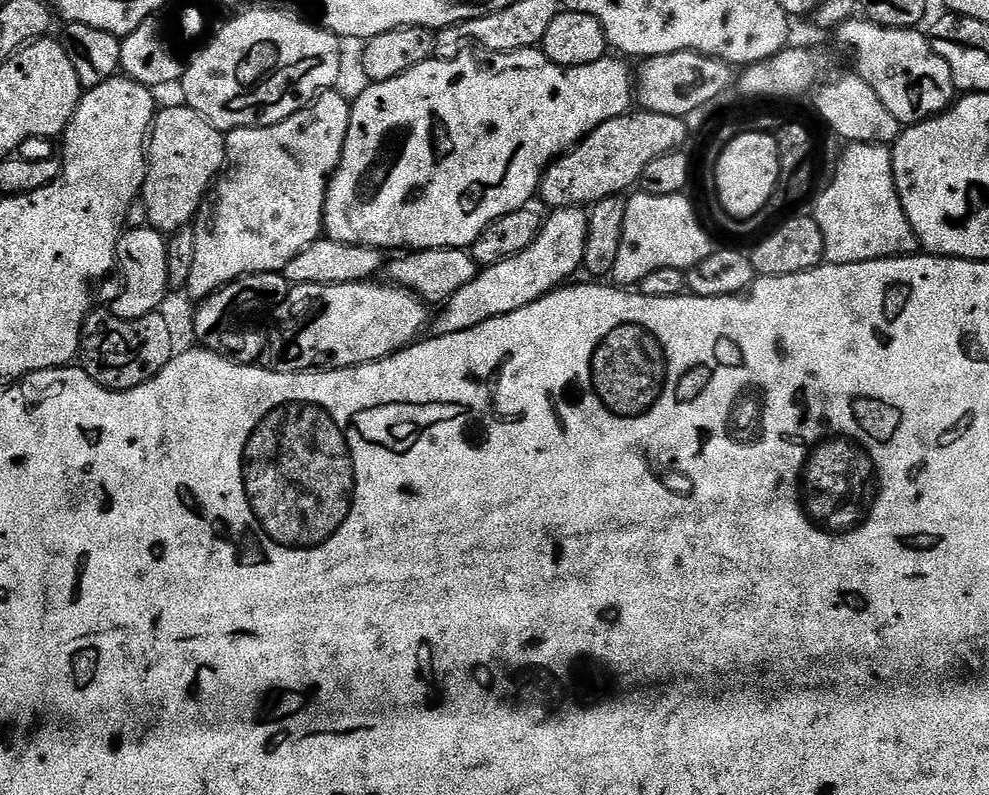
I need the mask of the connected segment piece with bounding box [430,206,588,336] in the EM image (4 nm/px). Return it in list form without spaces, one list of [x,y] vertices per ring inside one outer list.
[[[583,207],[575,208],[557,208],[547,213],[546,219],[540,225],[540,232],[534,238],[534,242],[530,246],[526,246],[526,250],[517,256],[506,258],[497,264],[489,264],[481,267],[476,273],[474,282],[467,283],[462,286],[462,290],[458,290],[458,294],[451,296],[449,300],[445,300],[439,309],[440,317],[433,319],[430,324],[431,331],[438,336],[446,334],[454,334],[462,330],[470,330],[474,326],[478,326],[482,322],[486,322],[495,316],[505,316],[519,308],[525,308],[527,304],[532,304],[536,300],[540,300],[549,292],[555,292],[565,282],[571,281],[577,271],[581,271],[584,262],[584,251],[586,250],[586,234],[588,233],[588,212]]]

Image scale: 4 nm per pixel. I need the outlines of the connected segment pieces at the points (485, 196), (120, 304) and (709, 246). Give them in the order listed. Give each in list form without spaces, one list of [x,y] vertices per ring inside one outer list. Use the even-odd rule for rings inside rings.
[[[539,47],[523,48],[517,52],[489,52],[476,54],[480,56],[464,56],[458,54],[452,60],[433,58],[406,70],[398,78],[390,78],[386,82],[369,83],[368,89],[357,100],[351,101],[350,130],[346,130],[346,146],[342,150],[342,158],[338,162],[335,174],[326,190],[324,203],[324,232],[327,239],[370,246],[381,250],[419,250],[421,248],[463,248],[467,249],[498,218],[519,208],[531,205],[540,191],[540,179],[553,160],[569,152],[579,140],[588,136],[602,122],[610,122],[610,118],[618,118],[629,111],[634,104],[634,72],[623,64],[625,61],[605,58],[598,62],[590,62],[586,66],[563,68],[558,66]]]
[[[154,227],[128,228],[121,232],[116,244],[116,262],[119,275],[124,275],[124,289],[110,308],[111,315],[123,320],[137,320],[157,311],[160,303],[170,295],[166,274],[166,250],[168,242],[165,233]]]
[[[643,190],[632,195],[627,197],[622,246],[618,246],[618,259],[614,261],[611,275],[617,285],[639,285],[640,280],[646,278],[646,274],[654,274],[654,270],[693,268],[714,251],[714,243],[708,237],[707,230],[700,225],[687,195],[655,196]]]

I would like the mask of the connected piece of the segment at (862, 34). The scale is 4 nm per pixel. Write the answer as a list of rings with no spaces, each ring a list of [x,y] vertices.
[[[867,18],[847,20],[834,29],[836,44],[848,52],[855,75],[874,86],[874,94],[904,126],[940,115],[952,107],[958,92],[946,58],[934,51],[931,39],[922,33],[915,28],[878,26]]]

